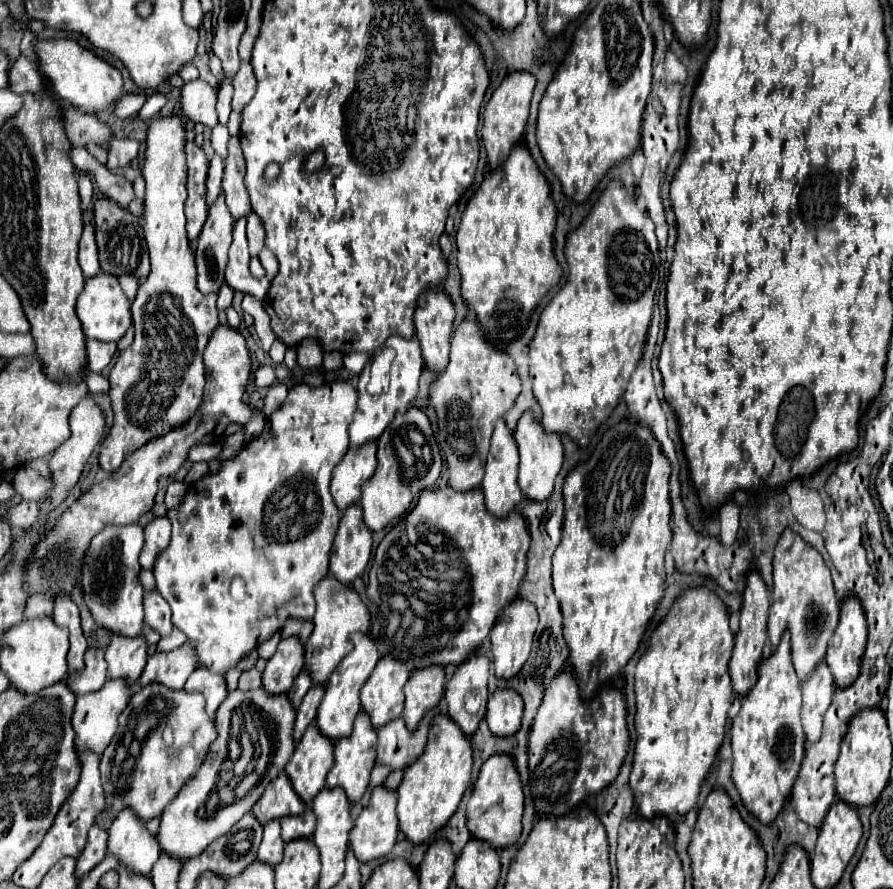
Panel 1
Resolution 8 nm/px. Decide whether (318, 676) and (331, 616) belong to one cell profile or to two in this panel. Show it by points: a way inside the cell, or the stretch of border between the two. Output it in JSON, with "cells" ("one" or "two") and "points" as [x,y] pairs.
{"cells":"one","points":[[319,675],[341,633]]}

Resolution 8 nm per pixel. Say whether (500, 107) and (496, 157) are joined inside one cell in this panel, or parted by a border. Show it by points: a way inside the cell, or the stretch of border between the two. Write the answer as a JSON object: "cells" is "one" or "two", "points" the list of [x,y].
{"cells":"one","points":[[499,117],[489,128]]}

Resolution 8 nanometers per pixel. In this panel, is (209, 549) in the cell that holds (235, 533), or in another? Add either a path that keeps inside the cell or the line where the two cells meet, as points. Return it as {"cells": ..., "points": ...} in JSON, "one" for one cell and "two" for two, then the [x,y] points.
{"cells":"one","points":[[233,553]]}

